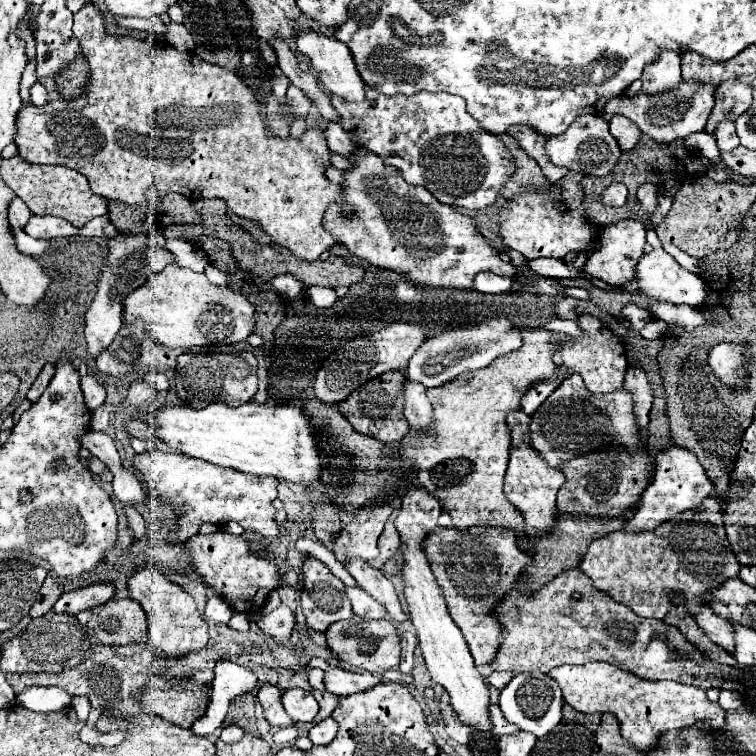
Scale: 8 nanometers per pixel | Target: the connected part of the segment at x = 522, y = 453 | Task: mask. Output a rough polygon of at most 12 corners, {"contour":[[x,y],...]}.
{"contour":[[512,447],[506,499],[542,533],[552,527],[564,473],[536,449]]}

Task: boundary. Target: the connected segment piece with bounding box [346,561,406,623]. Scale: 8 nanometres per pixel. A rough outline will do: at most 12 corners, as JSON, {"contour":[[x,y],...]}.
{"contour":[[366,561],[346,569],[386,607],[390,621],[406,621],[394,585]]}

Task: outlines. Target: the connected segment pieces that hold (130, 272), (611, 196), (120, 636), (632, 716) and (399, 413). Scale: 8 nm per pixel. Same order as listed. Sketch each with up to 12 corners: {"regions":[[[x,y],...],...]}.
{"regions":[[[146,235],[110,239],[86,313],[86,353],[98,359],[122,327],[122,299],[168,263]],[[612,183],[602,191],[602,203],[622,207],[628,189],[622,183]],[[134,599],[92,611],[102,645],[146,643],[146,611]],[[610,663],[550,671],[588,715],[614,713],[638,753],[724,709],[698,687],[644,681]],[[382,373],[340,413],[378,441],[402,441],[404,375]]]}

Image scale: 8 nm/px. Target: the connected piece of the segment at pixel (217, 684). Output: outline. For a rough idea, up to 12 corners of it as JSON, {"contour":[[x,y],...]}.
{"contour":[[218,659],[210,707],[230,701],[256,687],[256,675]]}

